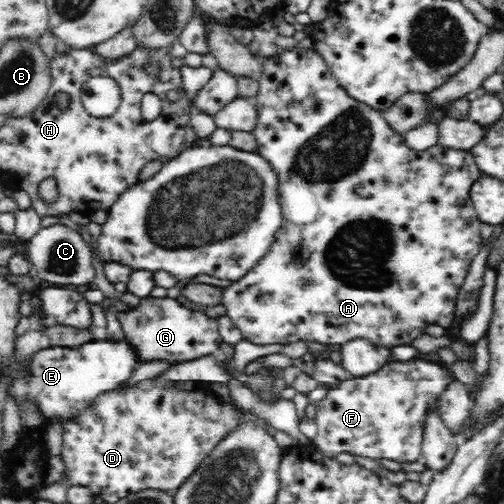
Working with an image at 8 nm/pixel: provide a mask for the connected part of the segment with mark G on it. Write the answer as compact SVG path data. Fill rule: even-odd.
M148 295L140 298L138 306L116 315L122 321L125 340L134 351L137 364L148 364L162 360L170 366L182 365L209 355L218 355L223 337L219 334L217 320L197 310L197 306L186 308L177 299Z

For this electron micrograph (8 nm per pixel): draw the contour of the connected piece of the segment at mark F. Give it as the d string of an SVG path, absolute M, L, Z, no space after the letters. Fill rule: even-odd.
M420 357L408 362L390 360L376 373L345 380L338 386L328 389L324 399L317 402L314 418L317 436L311 444L317 452L326 457L335 457L341 452L349 452L374 460L387 458L400 463L418 460L421 454L425 414L431 406L437 406L440 394L444 392L444 387L452 377L450 370L433 357Z

